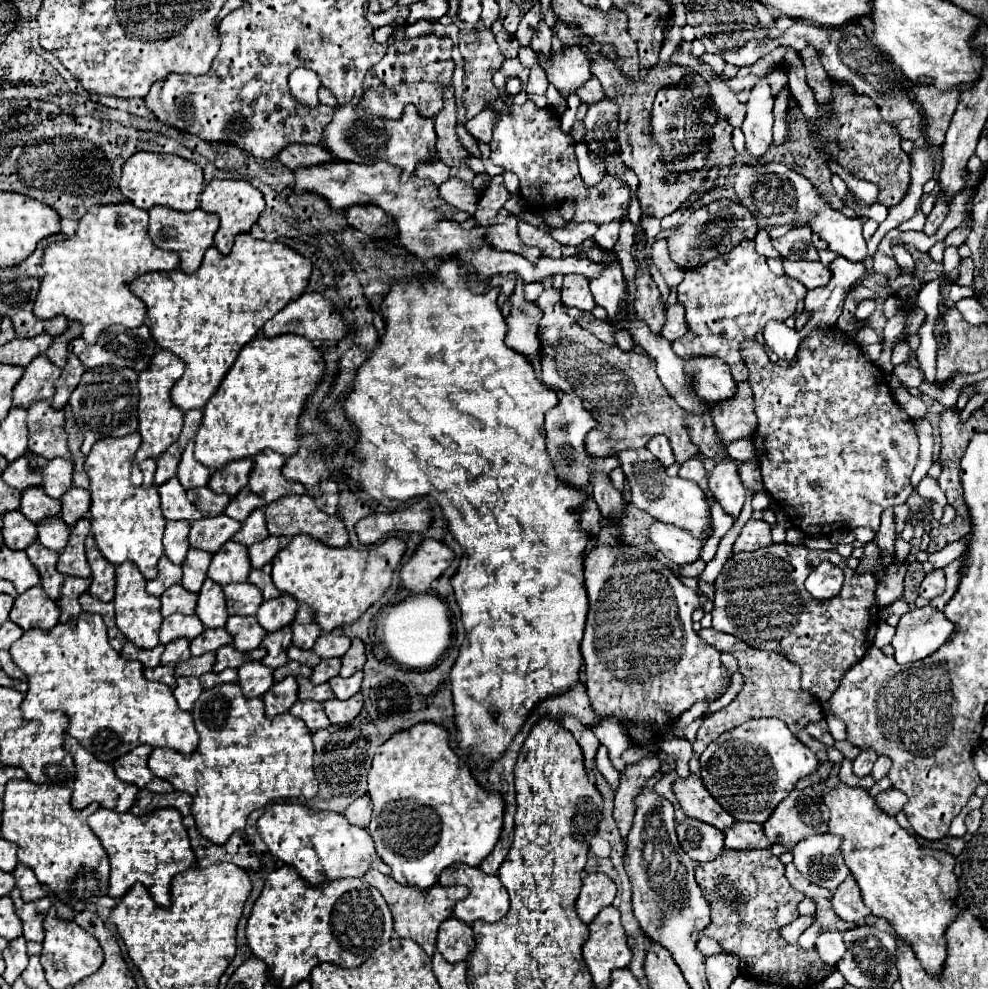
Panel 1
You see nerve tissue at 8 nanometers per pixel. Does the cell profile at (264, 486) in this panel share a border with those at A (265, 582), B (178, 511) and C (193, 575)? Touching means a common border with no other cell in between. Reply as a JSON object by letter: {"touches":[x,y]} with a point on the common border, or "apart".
{"A":"apart","B":"apart","C":"apart"}

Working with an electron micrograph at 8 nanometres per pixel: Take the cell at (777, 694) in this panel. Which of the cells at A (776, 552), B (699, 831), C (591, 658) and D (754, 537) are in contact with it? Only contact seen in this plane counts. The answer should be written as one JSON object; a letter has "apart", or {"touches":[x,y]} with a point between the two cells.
{"A":{"touches":[743,641]},"B":"apart","C":{"touches":[708,644]},"D":"apart"}

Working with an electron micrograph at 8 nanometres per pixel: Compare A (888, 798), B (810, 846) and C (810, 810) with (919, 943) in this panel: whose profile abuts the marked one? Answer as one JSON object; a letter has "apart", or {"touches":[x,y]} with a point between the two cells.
{"A":{"touches":[883,810]},"B":{"touches":[840,851]},"C":{"touches":[828,811]}}

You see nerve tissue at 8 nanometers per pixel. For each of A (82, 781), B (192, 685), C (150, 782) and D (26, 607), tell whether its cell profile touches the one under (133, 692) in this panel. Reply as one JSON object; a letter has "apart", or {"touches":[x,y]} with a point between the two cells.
{"A":{"touches":[93,755]},"B":{"touches":[177,703]},"C":{"touches":[131,750]},"D":{"touches":[41,628]}}

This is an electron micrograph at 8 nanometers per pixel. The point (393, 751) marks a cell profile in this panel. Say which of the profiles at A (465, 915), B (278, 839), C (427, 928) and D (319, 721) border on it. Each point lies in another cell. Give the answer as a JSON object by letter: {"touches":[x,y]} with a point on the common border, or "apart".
{"A":{"touches":[454,864]},"B":{"touches":[376,852]},"C":{"touches":[411,885]},"D":"apart"}

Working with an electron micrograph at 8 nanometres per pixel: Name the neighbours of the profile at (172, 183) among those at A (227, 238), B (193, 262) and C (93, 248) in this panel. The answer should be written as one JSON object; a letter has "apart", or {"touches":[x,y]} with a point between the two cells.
{"A":{"touches":[200,194]},"B":{"touches":[173,208]},"C":{"touches":[136,206]}}

